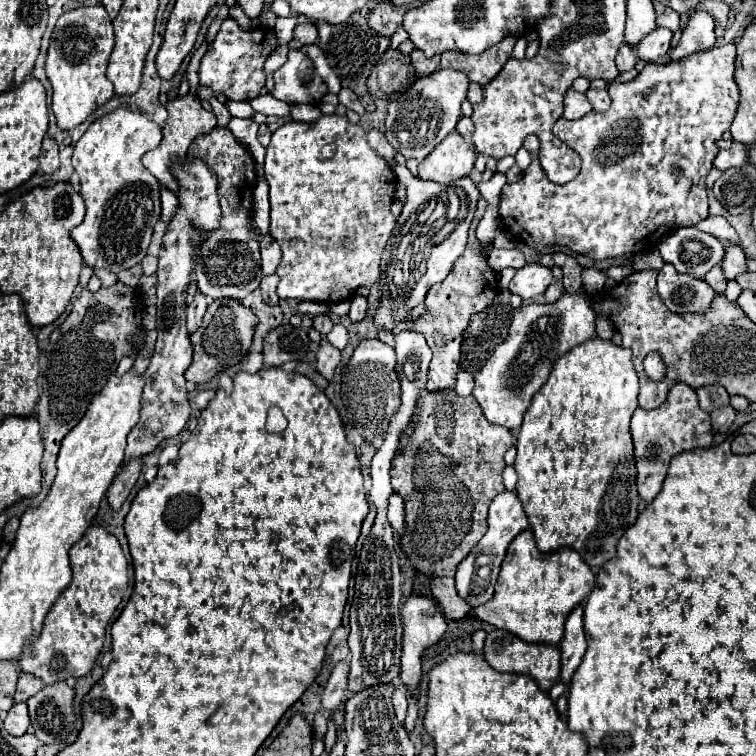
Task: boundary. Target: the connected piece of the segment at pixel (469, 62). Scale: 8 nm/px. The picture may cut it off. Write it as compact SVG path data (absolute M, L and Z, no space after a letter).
M505 36L499 44L487 48L481 54L465 54L465 52L443 52L441 66L457 68L469 74L471 82L487 86L503 68L503 64L511 58L517 36Z

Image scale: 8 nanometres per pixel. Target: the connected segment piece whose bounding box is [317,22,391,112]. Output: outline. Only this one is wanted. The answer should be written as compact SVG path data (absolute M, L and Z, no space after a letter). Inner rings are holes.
M317 22L319 28L319 40L317 44L321 44L321 50L325 52L331 68L335 70L335 74L341 80L343 88L351 88L359 100L363 102L367 112L375 112L375 102L367 90L367 78L375 66L375 62L379 62L379 58L383 56L383 52L389 48L389 38L387 36L379 36L379 32L367 28L367 26L357 26L357 24L341 24L341 26L331 26L327 22Z

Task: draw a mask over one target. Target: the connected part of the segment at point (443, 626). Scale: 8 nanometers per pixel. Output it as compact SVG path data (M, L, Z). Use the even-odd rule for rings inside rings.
M409 594L405 598L405 602L401 604L401 618L403 618L403 656L401 656L401 680L405 690L411 696L417 696L417 686L421 680L421 654L437 644L445 630L447 630L447 622L445 616L437 604L437 600L433 598L425 598L425 596L417 596L417 594Z

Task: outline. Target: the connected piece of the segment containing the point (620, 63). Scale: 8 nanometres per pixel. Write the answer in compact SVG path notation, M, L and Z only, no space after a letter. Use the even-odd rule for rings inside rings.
M623 44L619 48L619 54L615 58L615 64L617 64L617 70L619 72L627 72L627 70L633 70L635 68L635 50L627 44Z

